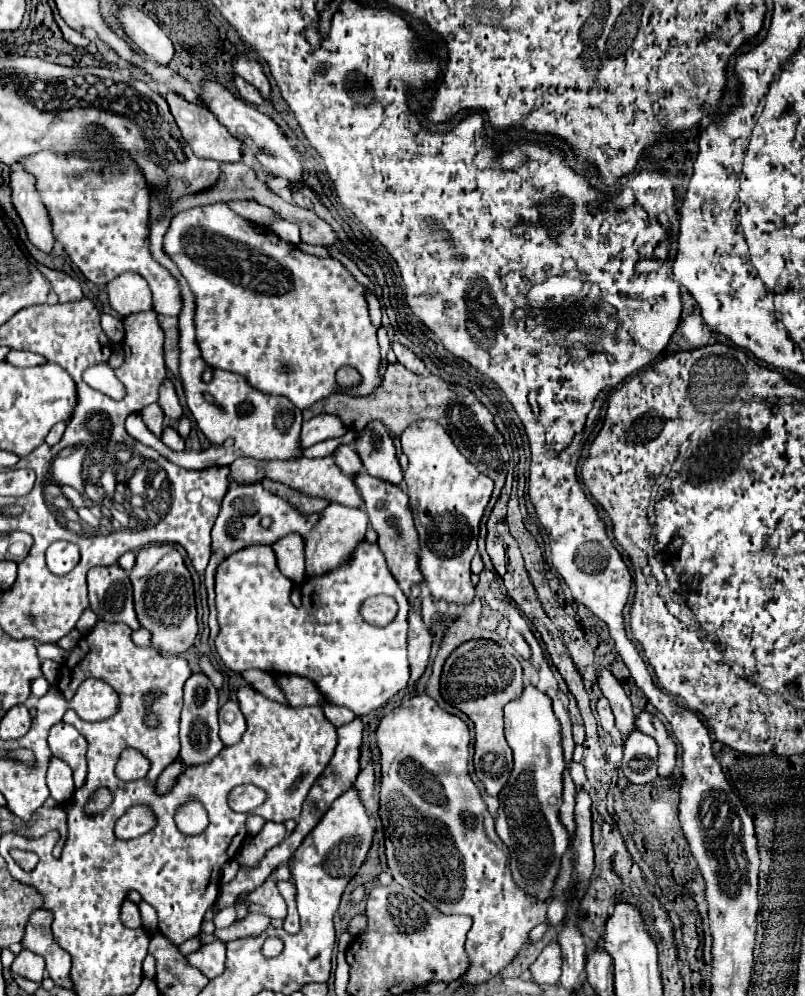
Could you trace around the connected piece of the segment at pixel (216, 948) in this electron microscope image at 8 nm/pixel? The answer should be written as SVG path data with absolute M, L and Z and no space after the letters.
M212 941L212 943L204 943L198 951L186 955L186 961L192 963L196 969L200 969L208 979L218 977L226 965L226 945L220 941Z

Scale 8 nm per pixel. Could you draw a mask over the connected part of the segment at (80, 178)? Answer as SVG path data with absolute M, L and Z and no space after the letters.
M42 151L26 161L26 169L36 177L36 189L52 217L54 237L64 245L64 251L68 253L72 263L82 271L82 275L88 281L92 281L94 285L106 285L124 271L136 271L148 281L154 293L156 313L174 317L180 313L182 297L178 281L168 273L168 269L164 269L150 255L150 229L148 229L150 197L148 197L148 185L144 177L136 171L136 167L124 169L124 161L120 161L118 165L102 165L102 161L86 161L72 155L56 157L54 153Z

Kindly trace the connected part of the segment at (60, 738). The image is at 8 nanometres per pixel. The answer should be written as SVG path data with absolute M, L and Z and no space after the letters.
M64 725L66 731L56 731L54 727L50 729L50 749L52 755L62 759L64 763L68 763L74 771L74 785L76 789L80 789L80 785L84 785L86 781L86 739L70 725Z

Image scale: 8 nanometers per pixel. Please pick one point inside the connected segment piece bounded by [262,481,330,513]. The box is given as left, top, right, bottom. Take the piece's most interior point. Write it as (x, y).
(307, 504)

